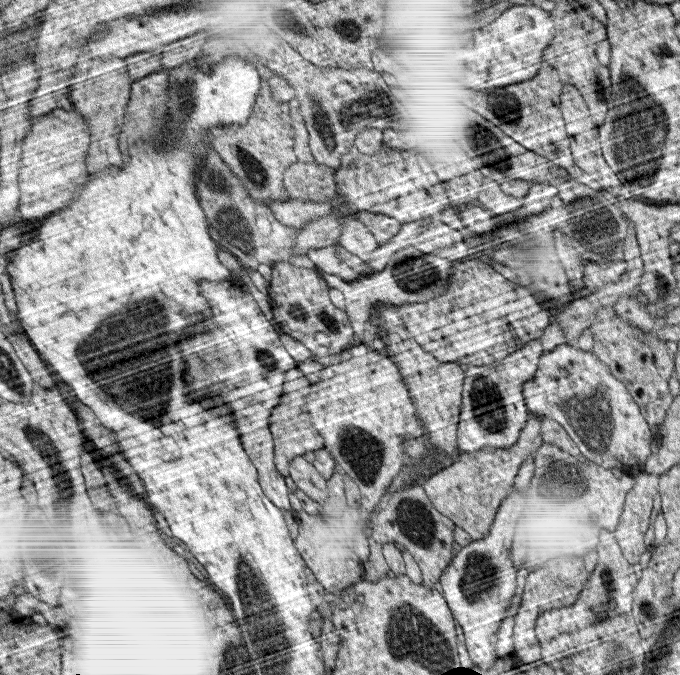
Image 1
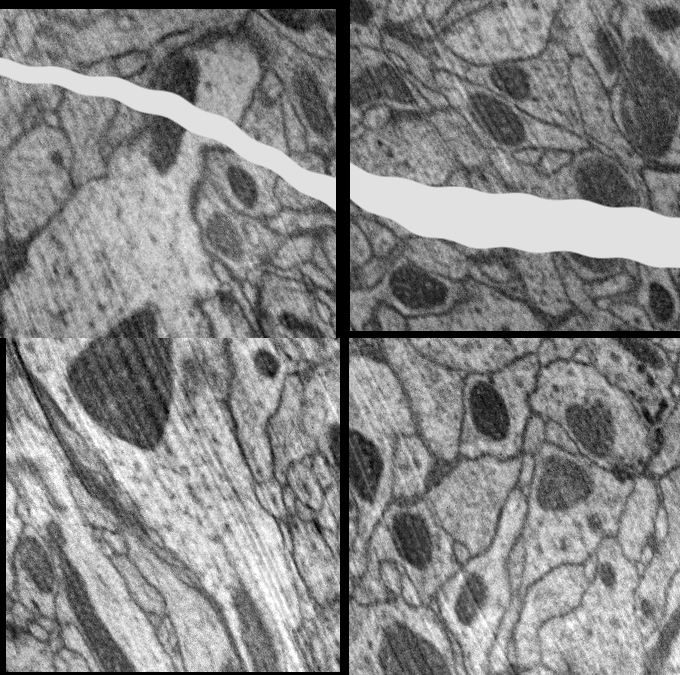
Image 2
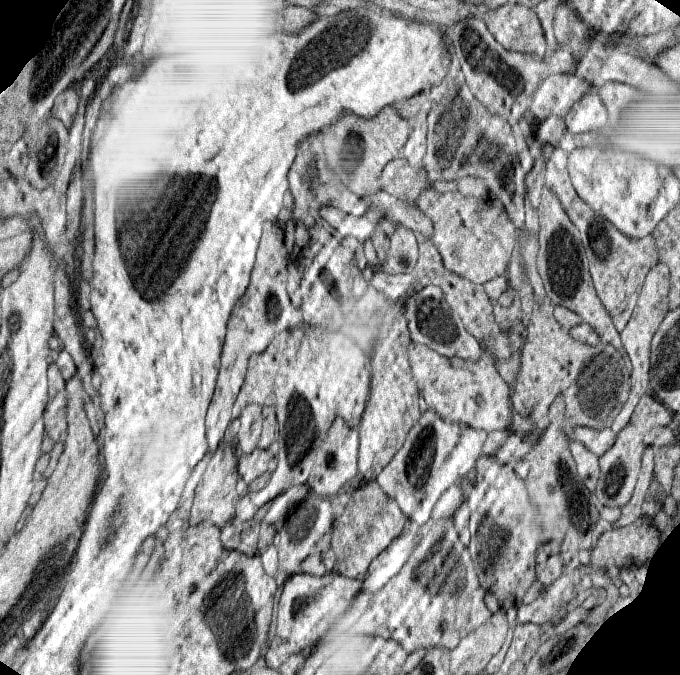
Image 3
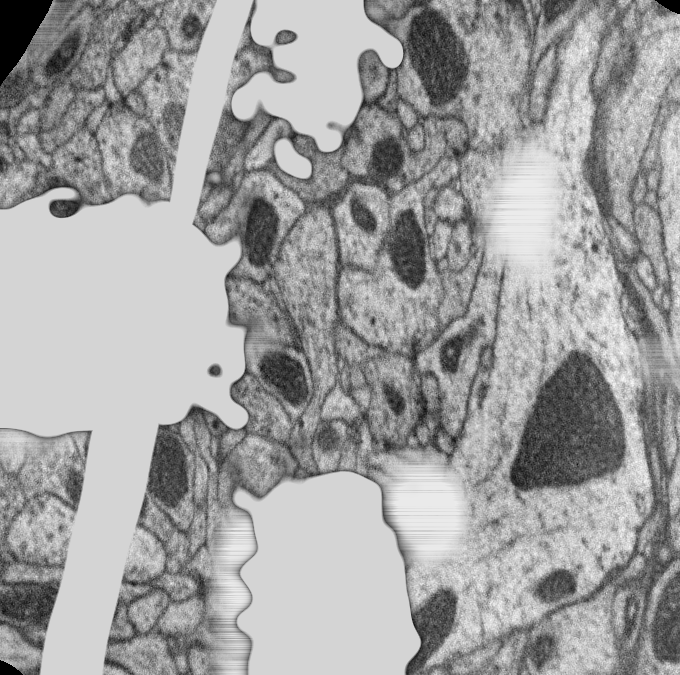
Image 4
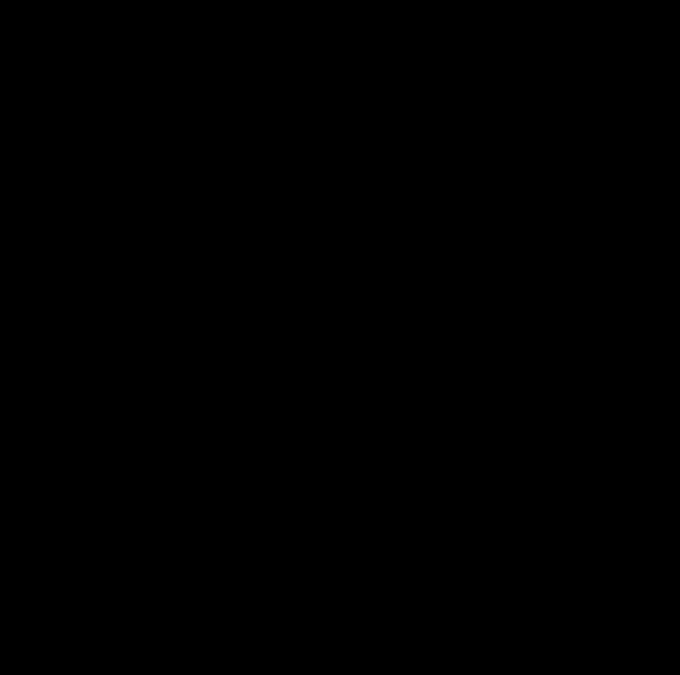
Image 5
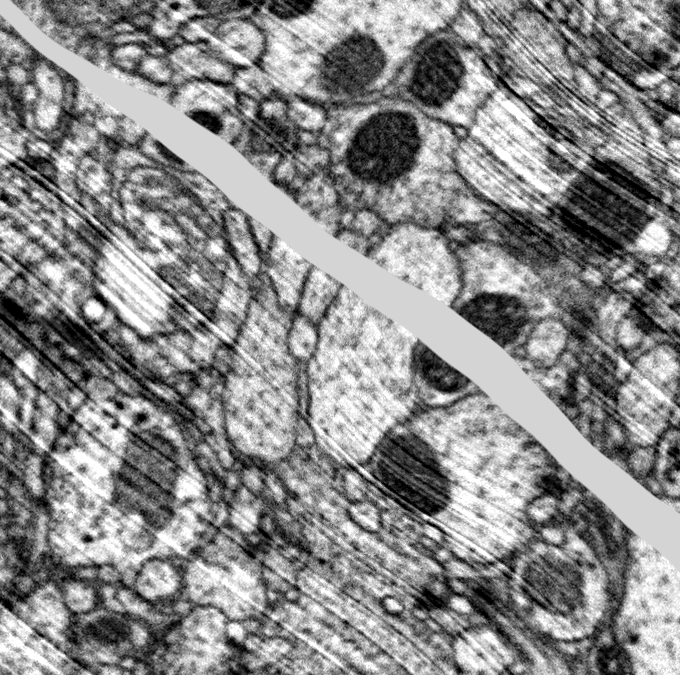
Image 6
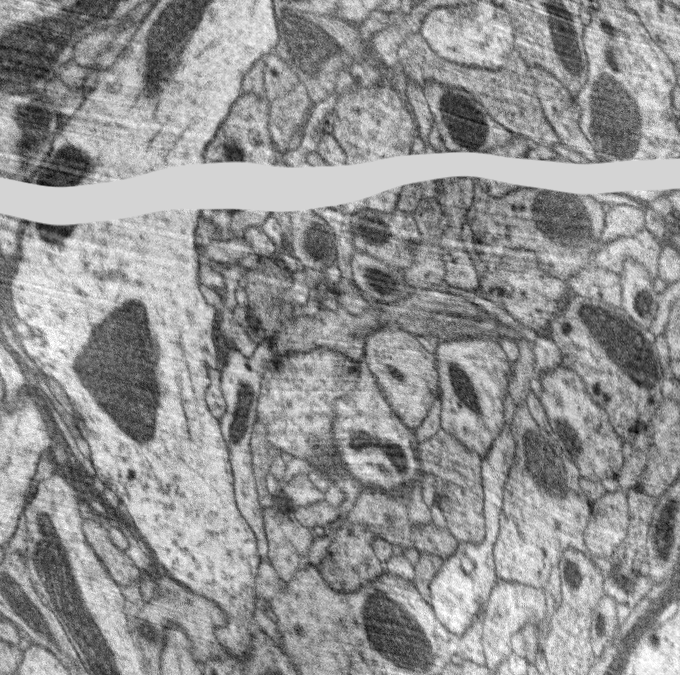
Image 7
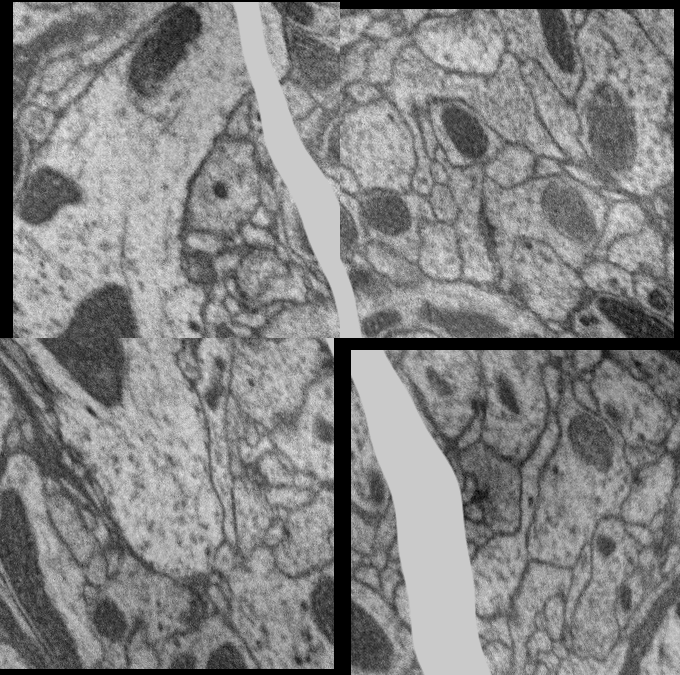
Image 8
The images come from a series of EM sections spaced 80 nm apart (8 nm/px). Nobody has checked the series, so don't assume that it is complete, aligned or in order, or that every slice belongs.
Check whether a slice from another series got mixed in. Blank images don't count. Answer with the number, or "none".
6

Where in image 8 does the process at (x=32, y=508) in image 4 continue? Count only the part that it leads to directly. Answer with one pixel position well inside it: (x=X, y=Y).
(x=476, y=43)

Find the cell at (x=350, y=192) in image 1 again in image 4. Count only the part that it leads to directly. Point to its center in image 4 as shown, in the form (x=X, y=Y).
(x=253, y=467)

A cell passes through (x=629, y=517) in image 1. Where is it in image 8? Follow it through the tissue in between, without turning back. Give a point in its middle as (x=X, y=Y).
(x=652, y=489)

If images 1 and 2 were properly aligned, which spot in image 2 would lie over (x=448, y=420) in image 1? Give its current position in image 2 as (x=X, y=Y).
(x=454, y=428)

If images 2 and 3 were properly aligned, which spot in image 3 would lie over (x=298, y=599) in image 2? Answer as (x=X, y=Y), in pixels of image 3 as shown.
(x=177, y=517)

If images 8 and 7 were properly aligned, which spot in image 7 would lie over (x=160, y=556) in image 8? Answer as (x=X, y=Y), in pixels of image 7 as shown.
(x=191, y=575)

